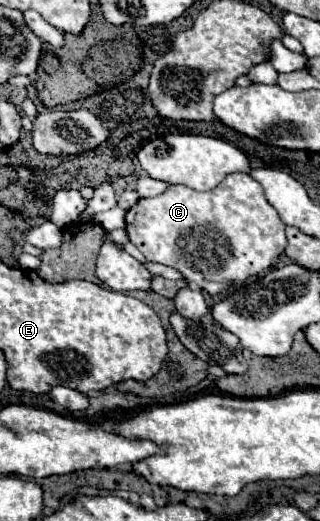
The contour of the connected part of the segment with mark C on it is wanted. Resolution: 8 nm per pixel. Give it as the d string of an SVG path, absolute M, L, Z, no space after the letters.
M230 173L218 187L210 191L194 191L186 185L170 185L164 193L140 199L126 211L126 231L130 241L148 261L174 267L188 283L194 283L210 295L220 295L224 283L242 283L278 263L286 249L284 225L276 209L266 201L264 189L248 173Z

